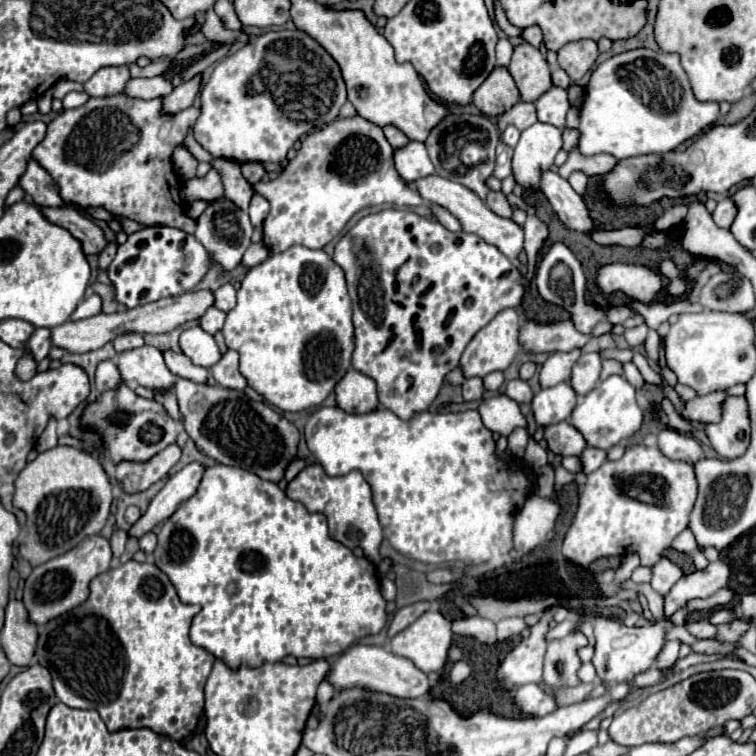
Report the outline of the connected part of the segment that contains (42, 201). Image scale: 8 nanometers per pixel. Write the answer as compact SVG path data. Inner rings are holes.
M27 159L27 169L19 177L19 187L25 191L27 197L31 197L33 203L41 207L61 207L63 201L59 197L57 185L53 183L51 175L39 167L35 159Z

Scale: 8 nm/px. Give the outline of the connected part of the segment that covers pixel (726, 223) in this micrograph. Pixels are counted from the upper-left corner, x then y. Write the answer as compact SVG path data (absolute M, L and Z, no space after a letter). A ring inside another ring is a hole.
M723 199L717 209L713 211L713 221L717 227L723 227L723 229L729 229L731 223L735 221L735 203L731 203L731 199Z

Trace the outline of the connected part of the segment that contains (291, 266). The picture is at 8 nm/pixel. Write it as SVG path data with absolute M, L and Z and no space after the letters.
M295 245L283 253L275 253L265 263L247 271L237 289L237 305L227 313L221 331L225 345L239 353L239 371L247 379L247 385L265 401L293 413L317 407L351 367L353 325L345 273L325 251Z

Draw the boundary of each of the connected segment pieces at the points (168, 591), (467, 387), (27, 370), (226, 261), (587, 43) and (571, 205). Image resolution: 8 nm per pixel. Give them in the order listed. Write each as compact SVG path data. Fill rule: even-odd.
M127 561L97 575L91 581L87 601L75 607L75 611L39 627L35 657L39 665L49 669L59 701L73 709L95 709L109 731L119 731L123 725L129 725L131 729L147 727L159 735L183 741L199 721L205 681L215 663L211 653L189 641L191 619L197 613L199 607L179 601L173 583L155 563Z
M471 377L463 383L463 399L465 401L481 401L483 399L483 381L479 377Z
M25 355L25 357L19 359L17 369L15 369L15 375L17 375L19 379L27 381L27 379L31 379L31 377L35 375L35 367L37 367L37 363L33 361L33 357L31 357L31 355Z
M221 199L221 201L209 205L203 211L203 215L197 219L195 239L199 239L199 243L203 243L205 251L211 255L211 261L215 265L223 267L223 271L233 271L241 263L245 249L251 245L251 233L253 233L253 225L249 221L249 215L245 211L241 211L235 203Z
M579 39L579 41L567 43L557 53L559 67L567 71L571 81L581 79L593 67L597 55L599 55L597 43L591 39Z
M545 171L541 175L539 189L547 197L547 201L551 203L553 211L557 213L563 225L575 231L583 231L583 233L593 231L593 221L589 217L587 205L583 197L573 191L567 179L559 177L559 173L555 171Z

